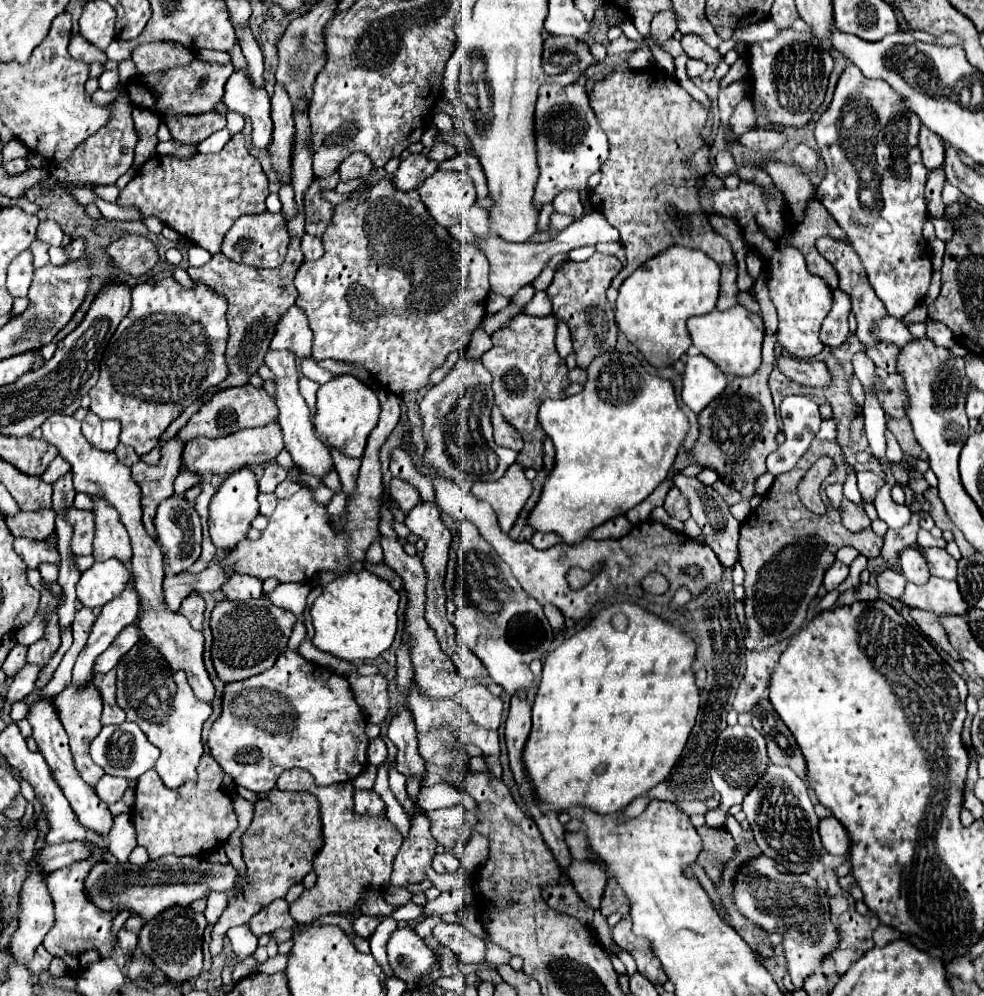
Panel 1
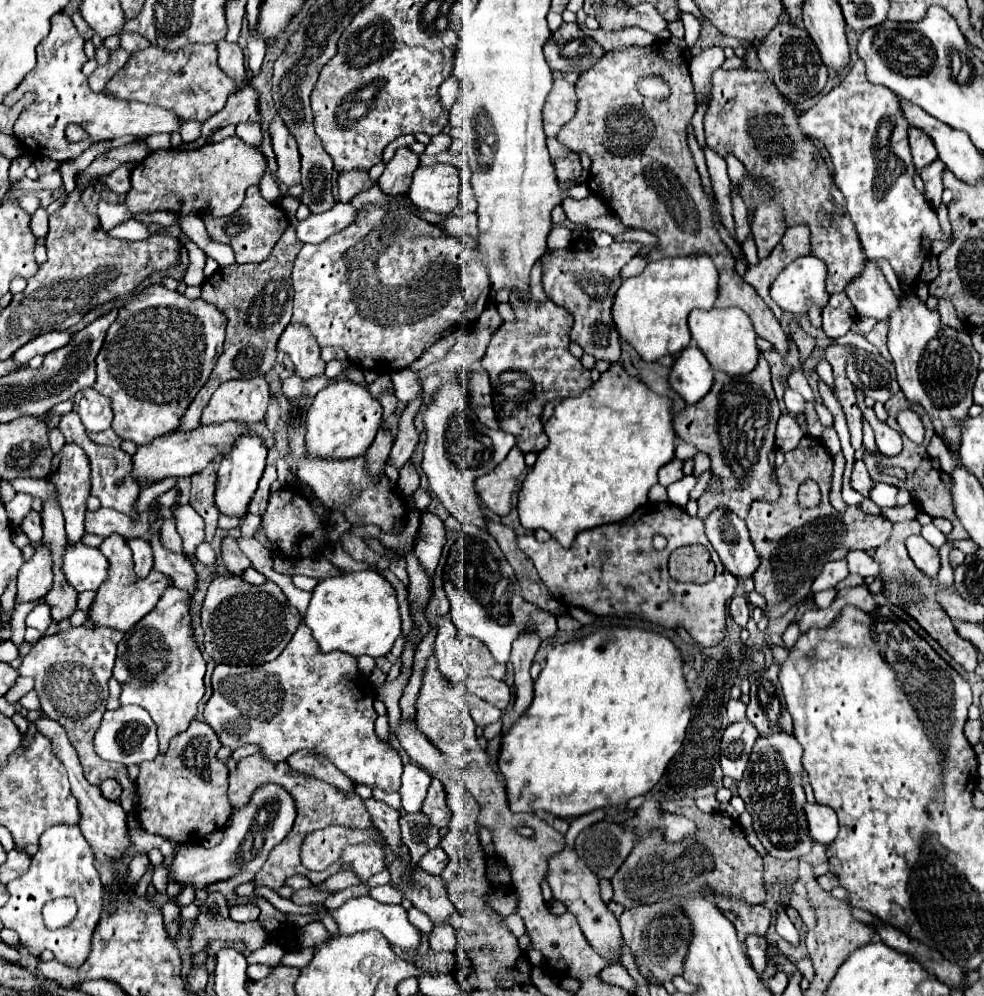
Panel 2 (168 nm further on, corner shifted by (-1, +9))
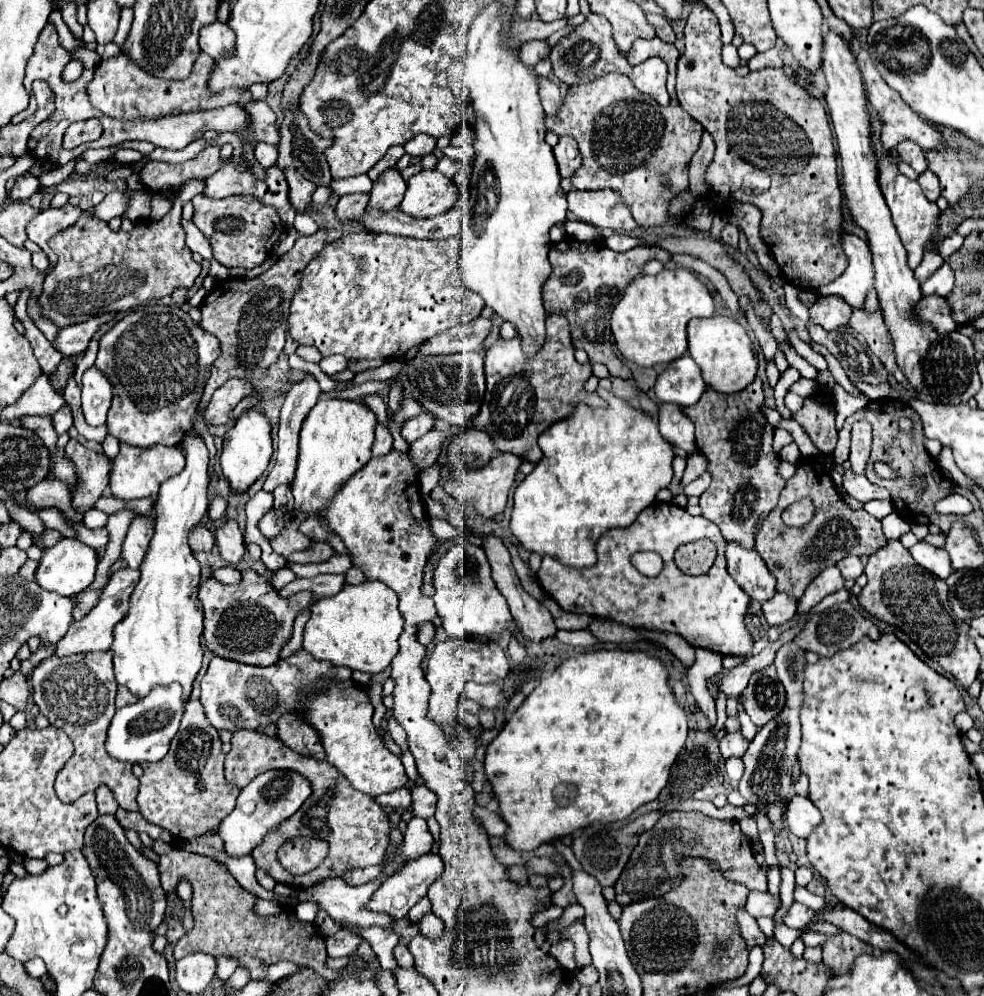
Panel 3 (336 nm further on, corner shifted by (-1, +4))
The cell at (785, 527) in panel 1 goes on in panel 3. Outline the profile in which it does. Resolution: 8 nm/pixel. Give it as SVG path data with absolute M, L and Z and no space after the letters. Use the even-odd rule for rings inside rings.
M817 457L801 459L797 463L797 471L787 481L777 507L765 517L765 521L761 523L755 535L755 549L767 563L771 575L777 579L777 591L787 593L795 599L801 599L807 585L823 569L837 565L847 555L869 557L885 545L887 545L887 537L881 531L881 521L871 517L865 509L851 509L837 493L827 467ZM807 495L813 499L817 507L815 517L805 527L787 527L781 521L783 509Z

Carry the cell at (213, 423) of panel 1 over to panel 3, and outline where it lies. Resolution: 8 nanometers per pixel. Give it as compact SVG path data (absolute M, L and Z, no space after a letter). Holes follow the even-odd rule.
M241 379L227 381L213 393L213 399L203 415L205 423L215 427L225 425L231 419L231 411L235 409L235 405L251 393L253 393L253 385L249 381L241 381Z

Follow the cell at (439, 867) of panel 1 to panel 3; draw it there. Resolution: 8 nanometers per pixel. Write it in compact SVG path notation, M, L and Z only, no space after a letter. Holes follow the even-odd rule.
M437 853L421 855L405 865L405 873L397 873L387 879L371 897L369 909L385 911L395 919L407 915L407 911L427 895L431 883L443 875L443 861Z

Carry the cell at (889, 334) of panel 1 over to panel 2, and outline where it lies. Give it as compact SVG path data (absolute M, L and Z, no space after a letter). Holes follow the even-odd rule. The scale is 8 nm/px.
M865 260L865 272L847 284L845 294L853 302L859 316L887 320L897 308L897 296L889 288L883 272L871 260Z

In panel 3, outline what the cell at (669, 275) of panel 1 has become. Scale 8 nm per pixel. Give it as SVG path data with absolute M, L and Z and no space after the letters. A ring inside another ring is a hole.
M663 269L657 275L639 275L611 311L611 333L621 355L641 367L671 363L687 351L687 323L693 317L711 317L715 311L707 287L687 269Z

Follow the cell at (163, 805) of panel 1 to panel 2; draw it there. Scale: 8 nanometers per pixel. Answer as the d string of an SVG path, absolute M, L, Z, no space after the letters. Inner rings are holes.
M193 718L189 728L169 742L169 748L161 752L153 762L141 762L139 776L137 776L137 792L139 792L139 804L135 808L139 822L145 832L159 834L163 838L171 838L177 842L199 842L199 836L205 838L211 832L223 828L233 812L229 798L227 798L227 766L217 760L217 750L221 748L221 742L217 740L217 734L205 724L203 720Z

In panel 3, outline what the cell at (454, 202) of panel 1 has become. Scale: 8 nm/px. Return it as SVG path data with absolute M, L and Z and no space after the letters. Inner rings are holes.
M427 169L407 181L407 191L399 209L411 217L435 217L449 211L455 201L455 181L437 169Z

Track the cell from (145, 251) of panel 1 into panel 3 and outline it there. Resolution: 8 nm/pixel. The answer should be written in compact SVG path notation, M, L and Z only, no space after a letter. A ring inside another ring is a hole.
M187 181L163 219L139 221L131 233L115 233L105 221L85 211L77 223L53 235L49 247L57 253L59 261L55 271L47 275L43 293L37 297L41 315L57 327L67 327L103 313L129 311L153 299L171 295L177 287L191 287L201 265L191 259L191 251L185 245L181 209L185 201L191 201L195 195L203 193L203 189L205 181Z

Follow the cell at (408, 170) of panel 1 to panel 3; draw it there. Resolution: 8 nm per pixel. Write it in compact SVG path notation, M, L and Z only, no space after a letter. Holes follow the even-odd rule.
M391 167L385 173L381 173L381 177L373 183L369 209L385 209L385 211L397 209L399 203L403 201L403 193L405 181L401 173L395 167Z

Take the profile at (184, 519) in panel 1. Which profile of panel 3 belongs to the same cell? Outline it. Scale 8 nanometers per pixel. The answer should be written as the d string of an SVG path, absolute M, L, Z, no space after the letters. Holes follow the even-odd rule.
M197 525L191 533L189 533L189 547L197 553L197 551L211 551L215 539L211 535L211 531L203 525Z

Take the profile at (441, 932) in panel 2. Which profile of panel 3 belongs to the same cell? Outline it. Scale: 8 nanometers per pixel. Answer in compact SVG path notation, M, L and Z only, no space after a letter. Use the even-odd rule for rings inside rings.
M433 913L425 915L419 923L419 929L421 929L421 935L423 937L429 937L429 939L439 939L443 935L443 921L437 919Z

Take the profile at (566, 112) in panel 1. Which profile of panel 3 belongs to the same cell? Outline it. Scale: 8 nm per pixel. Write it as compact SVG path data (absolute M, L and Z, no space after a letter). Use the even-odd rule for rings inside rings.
M539 77L539 93L541 93L541 101L543 101L543 109L547 117L553 117L559 113L559 109L563 107L563 97L561 91L555 83L551 83L547 77Z

